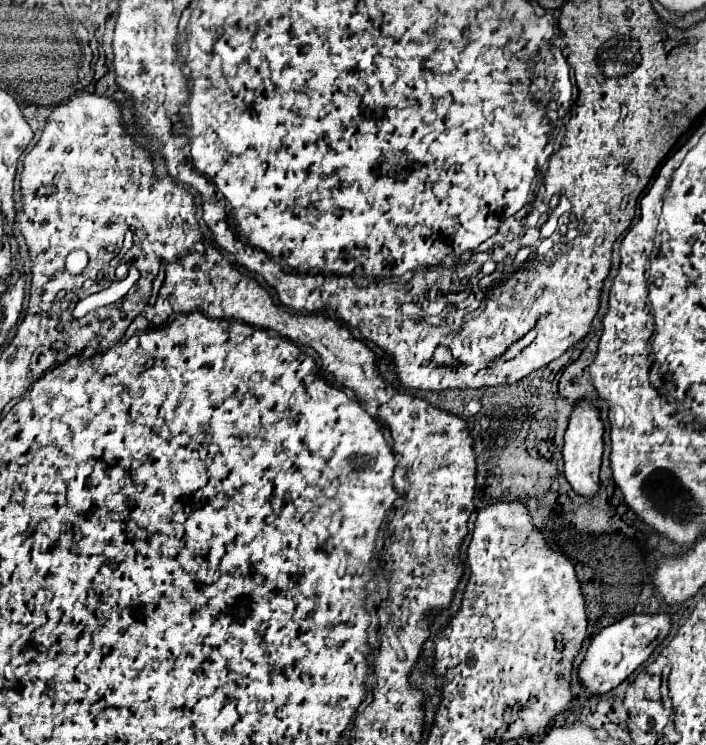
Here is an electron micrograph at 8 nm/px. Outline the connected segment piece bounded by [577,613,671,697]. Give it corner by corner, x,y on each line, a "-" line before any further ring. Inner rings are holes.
667,613
657,615
627,615
621,621
605,627
591,639
591,645
585,653
585,659
579,663
577,675
585,691
593,695
605,695
621,685
647,657
653,649
669,635
671,617

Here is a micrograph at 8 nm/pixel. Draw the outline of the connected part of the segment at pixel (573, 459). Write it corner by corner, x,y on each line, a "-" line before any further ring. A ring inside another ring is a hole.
579,401
569,415
569,425
563,439
563,463
567,481
579,495
593,497
599,491
599,465
603,455
603,421
599,417
599,409
593,403

